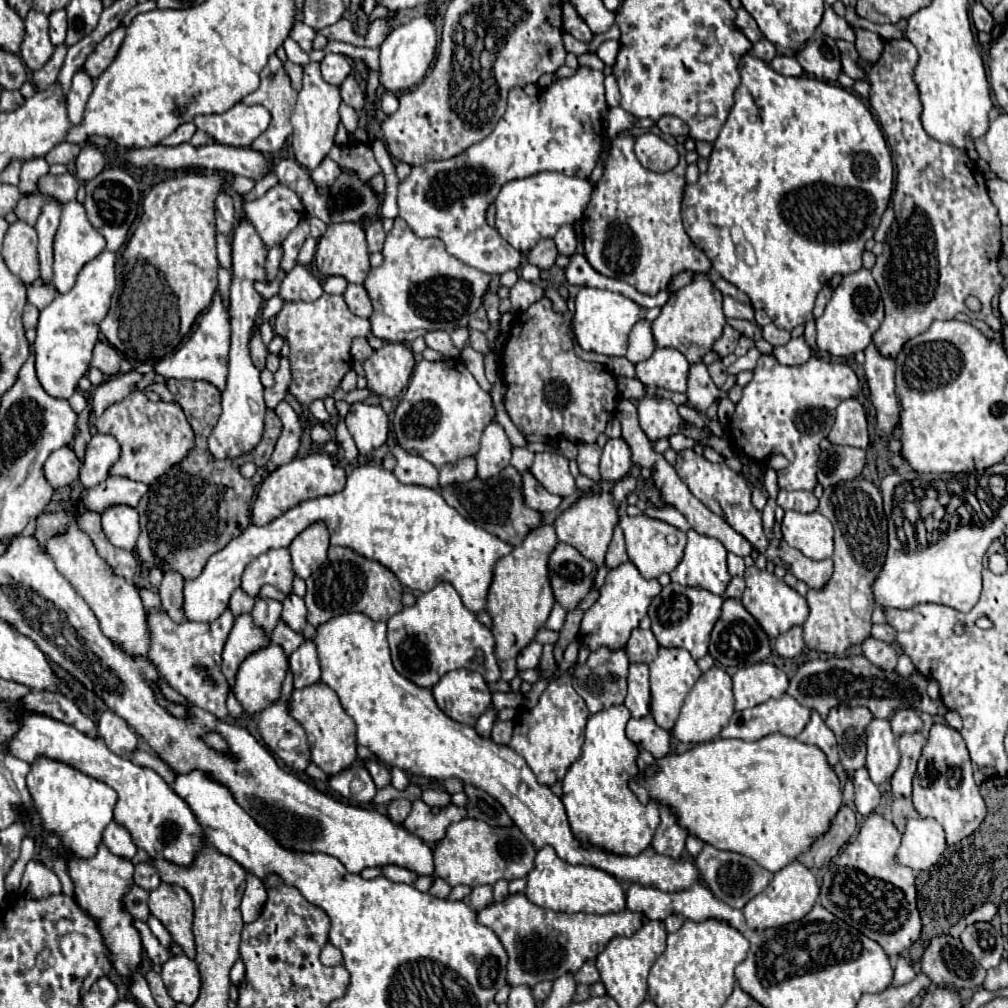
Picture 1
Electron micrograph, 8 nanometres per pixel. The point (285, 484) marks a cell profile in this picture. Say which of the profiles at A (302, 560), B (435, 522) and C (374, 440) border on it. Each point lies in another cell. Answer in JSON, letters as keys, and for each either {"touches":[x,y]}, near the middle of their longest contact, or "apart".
{"A":"apart","B":{"touches":[301,502]},"C":"apart"}

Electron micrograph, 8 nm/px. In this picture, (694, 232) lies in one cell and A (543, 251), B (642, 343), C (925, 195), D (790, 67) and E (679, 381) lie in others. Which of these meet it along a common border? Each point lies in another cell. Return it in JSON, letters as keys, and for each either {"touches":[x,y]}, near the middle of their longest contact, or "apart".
{"A":"apart","B":"apart","C":{"touches":[875,118]},"D":{"touches":[781,74]},"E":"apart"}

